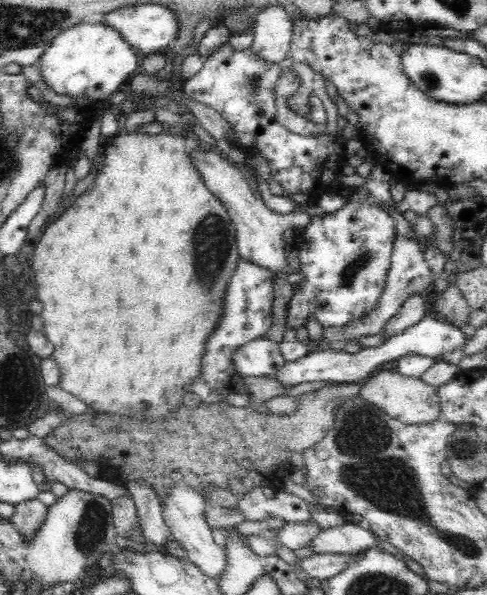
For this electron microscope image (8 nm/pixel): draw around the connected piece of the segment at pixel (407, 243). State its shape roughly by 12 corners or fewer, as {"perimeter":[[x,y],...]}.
{"perimeter":[[396,233],[386,286],[375,309],[326,340],[374,336],[408,294],[434,276],[420,243]]}

